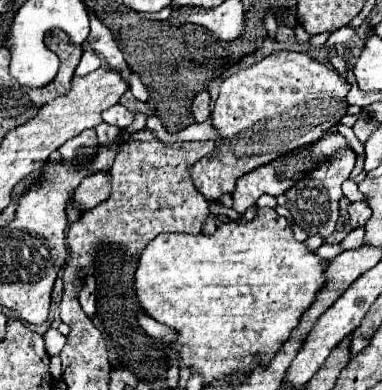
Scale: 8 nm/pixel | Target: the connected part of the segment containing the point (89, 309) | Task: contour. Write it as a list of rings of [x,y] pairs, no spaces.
[[[87,274],[85,276],[85,282],[77,294],[79,302],[81,302],[81,308],[85,310],[87,316],[93,316],[95,314],[95,308],[97,308],[97,300],[95,300],[95,278],[93,274]]]

